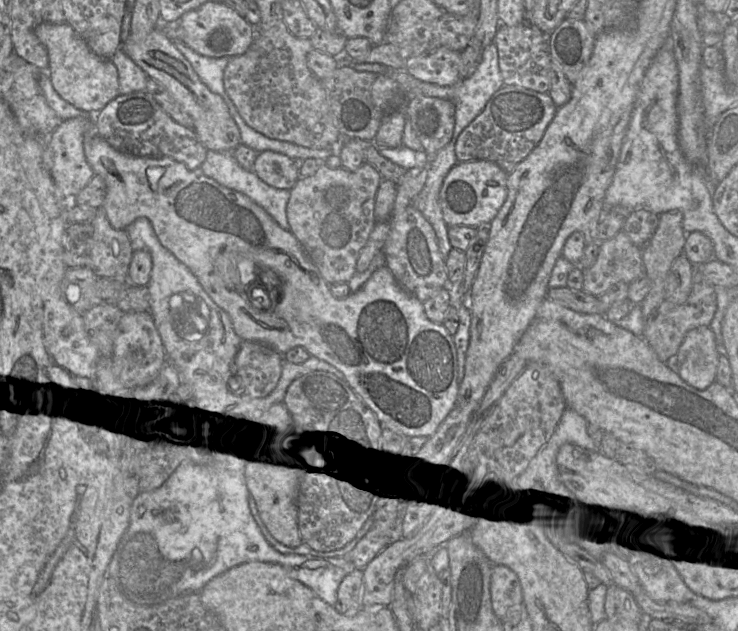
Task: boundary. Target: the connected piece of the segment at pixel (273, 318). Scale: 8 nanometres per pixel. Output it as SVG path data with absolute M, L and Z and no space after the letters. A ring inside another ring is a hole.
M95 129L86 132L83 147L86 159L94 171L94 176L101 177L105 183L106 193L101 211L110 224L117 230L126 231L127 227L138 218L147 218L151 222L160 243L196 276L209 297L228 314L235 333L243 341L253 341L264 344L281 355L284 355L295 347L301 347L304 348L310 356L334 366L341 373L351 389L375 414L382 429L386 429L398 435L402 443L423 443L424 440L434 434L438 426L455 407L458 392L458 360L453 336L442 324L433 323L427 318L423 302L401 287L386 265L379 268L360 290L344 299L337 299L333 297L330 292L330 284L322 277L319 269L309 259L305 250L291 231L281 228L261 206L246 195L222 186L217 181L207 177L200 169L191 170L185 164L169 157L135 157L120 152L109 145ZM265 287L270 291L271 299L262 295Z

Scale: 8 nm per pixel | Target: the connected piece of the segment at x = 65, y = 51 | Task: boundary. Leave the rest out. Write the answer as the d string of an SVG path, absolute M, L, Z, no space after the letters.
M41 23L34 34L48 52L47 74L56 93L78 110L95 114L120 96L118 72L110 59L95 55L85 41L66 23Z

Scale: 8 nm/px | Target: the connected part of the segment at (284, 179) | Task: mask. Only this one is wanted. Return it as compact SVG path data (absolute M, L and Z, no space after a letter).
M273 151L258 153L253 172L266 184L277 189L291 190L300 179L294 161Z

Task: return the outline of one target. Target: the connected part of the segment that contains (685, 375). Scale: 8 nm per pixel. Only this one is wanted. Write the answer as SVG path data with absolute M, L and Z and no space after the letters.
M706 326L690 330L672 365L683 381L704 390L715 382L719 353L713 331Z

